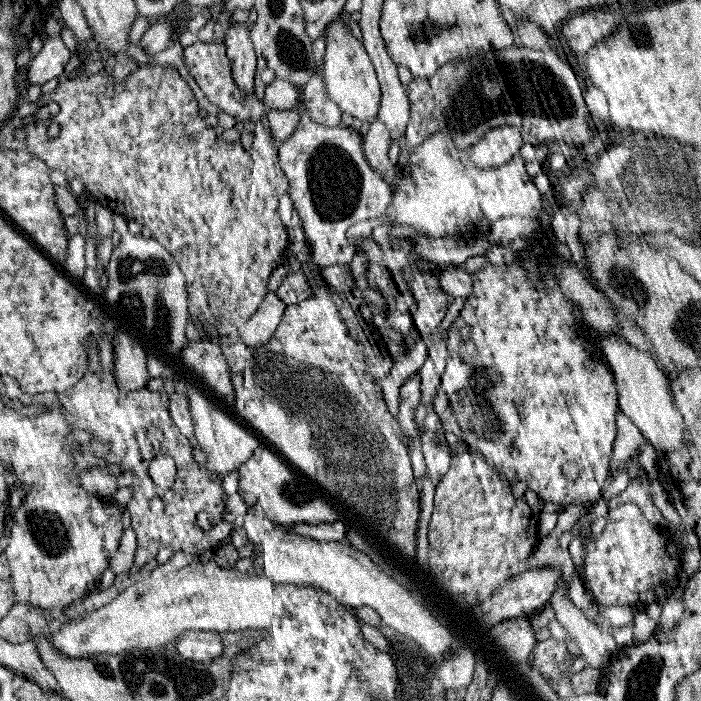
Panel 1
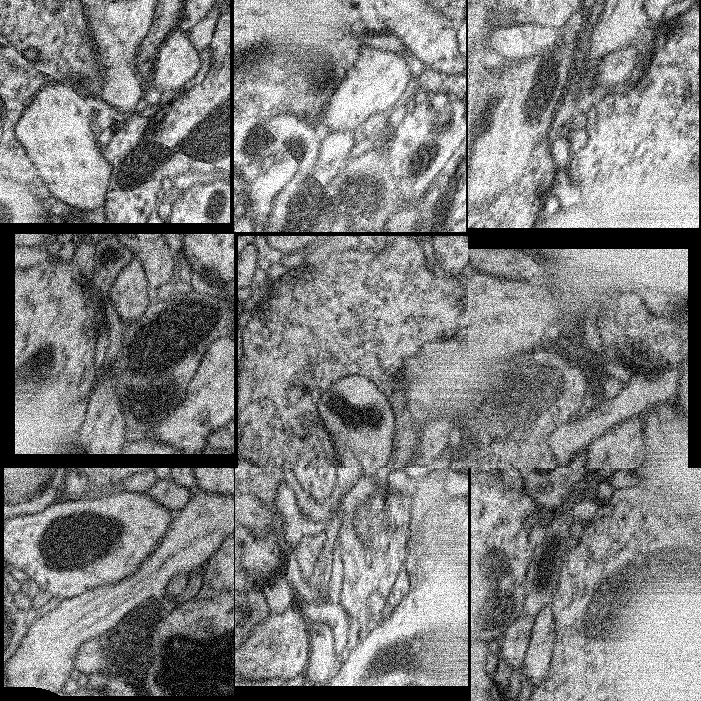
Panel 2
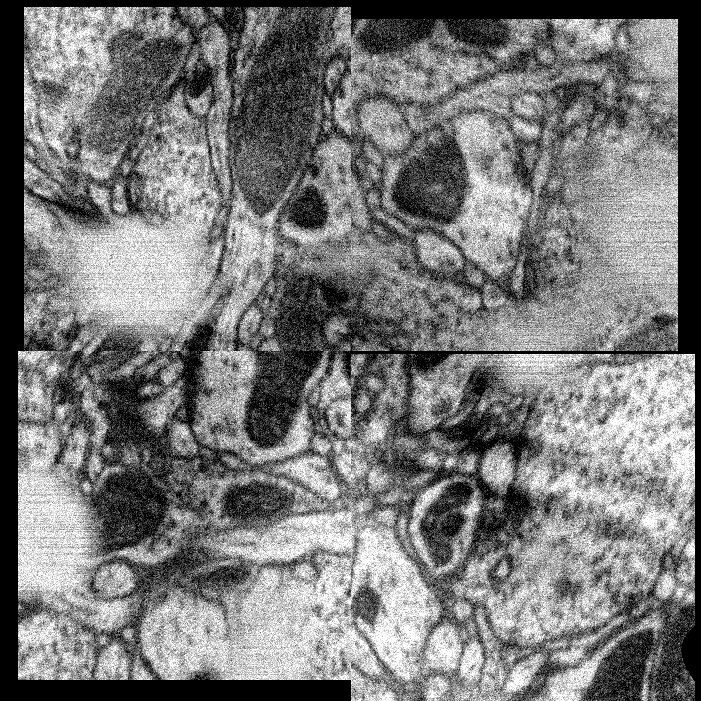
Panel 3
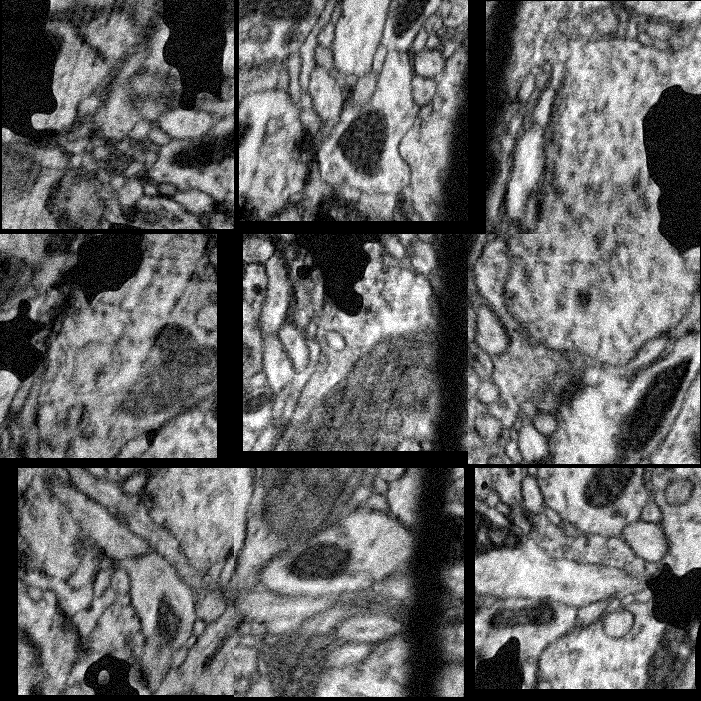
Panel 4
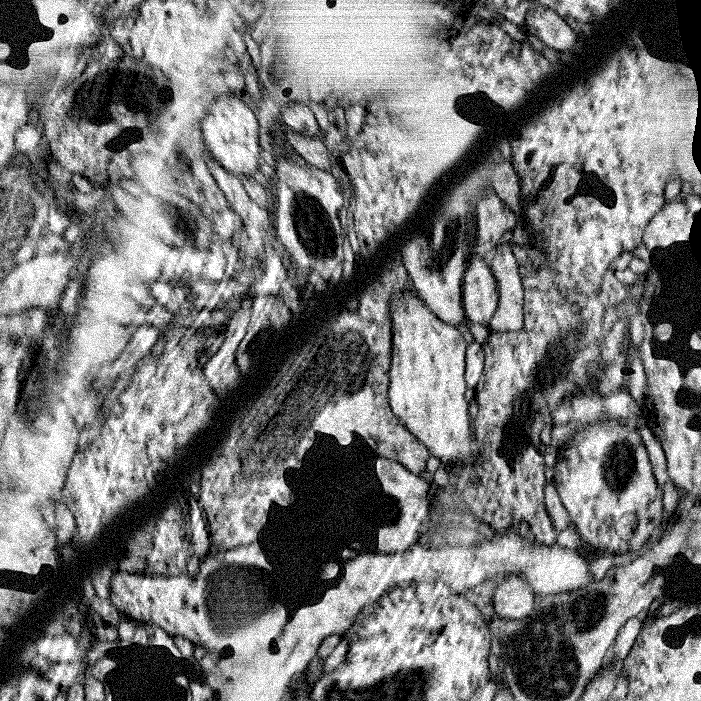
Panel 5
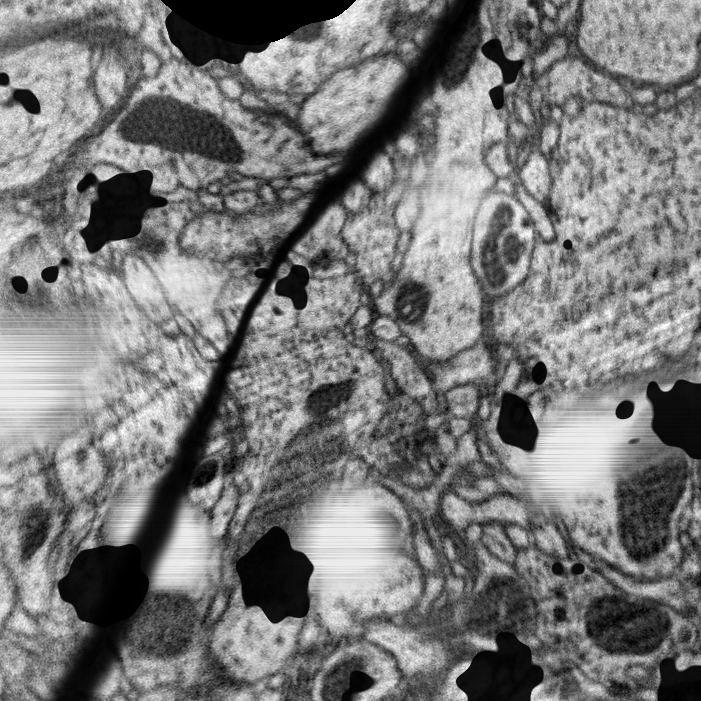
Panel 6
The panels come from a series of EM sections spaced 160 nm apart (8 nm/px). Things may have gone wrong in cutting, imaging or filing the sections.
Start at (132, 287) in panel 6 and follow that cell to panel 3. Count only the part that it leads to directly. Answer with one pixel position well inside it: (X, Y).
(438, 256)

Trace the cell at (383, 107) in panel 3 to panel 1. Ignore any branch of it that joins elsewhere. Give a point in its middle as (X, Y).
(498, 146)

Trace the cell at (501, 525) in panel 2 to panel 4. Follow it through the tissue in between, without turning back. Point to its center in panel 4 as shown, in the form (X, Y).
(140, 337)

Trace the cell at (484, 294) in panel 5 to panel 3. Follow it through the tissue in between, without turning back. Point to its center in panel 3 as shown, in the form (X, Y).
(442, 651)

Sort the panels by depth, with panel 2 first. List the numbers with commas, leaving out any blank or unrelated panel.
2, 5, 1, 4, 3, 6

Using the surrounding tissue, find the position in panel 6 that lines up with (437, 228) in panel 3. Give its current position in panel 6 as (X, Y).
(152, 267)

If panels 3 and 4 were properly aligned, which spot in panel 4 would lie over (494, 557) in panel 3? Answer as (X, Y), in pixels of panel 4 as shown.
(485, 241)

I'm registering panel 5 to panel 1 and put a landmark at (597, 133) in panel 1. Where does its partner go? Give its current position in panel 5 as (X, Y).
(32, 169)

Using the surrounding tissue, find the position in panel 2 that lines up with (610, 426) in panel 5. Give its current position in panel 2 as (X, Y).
(216, 179)

